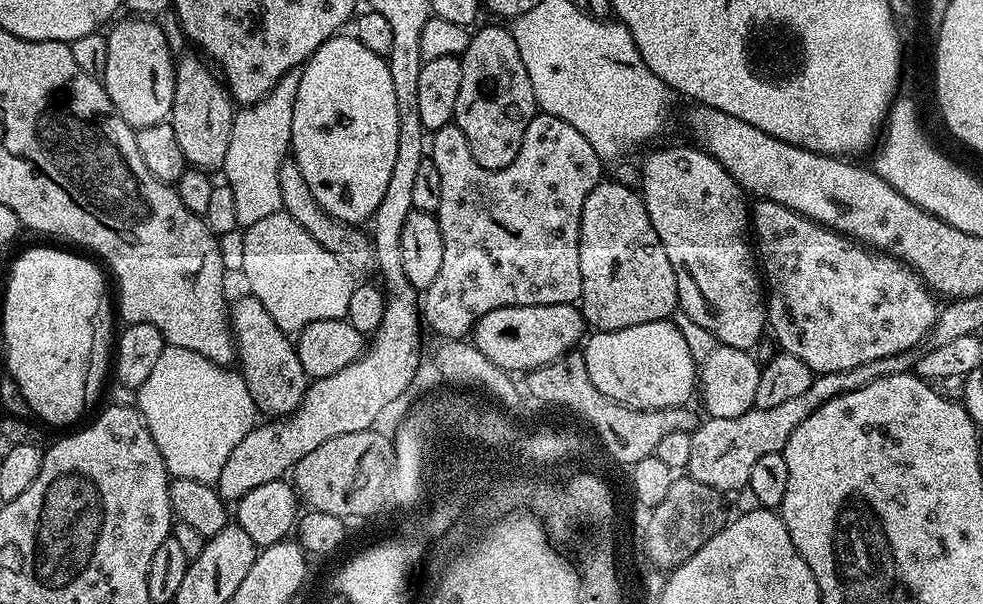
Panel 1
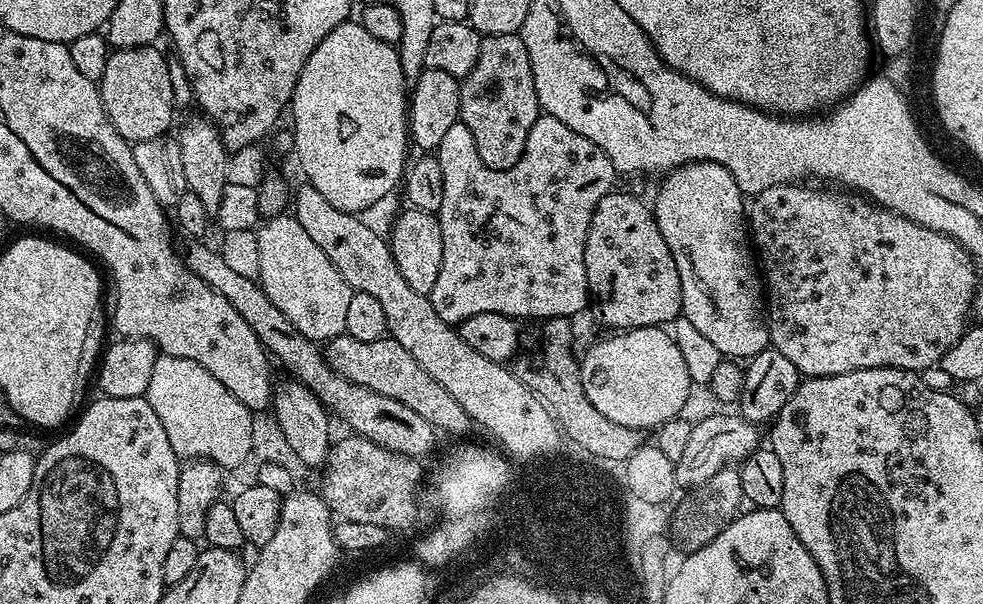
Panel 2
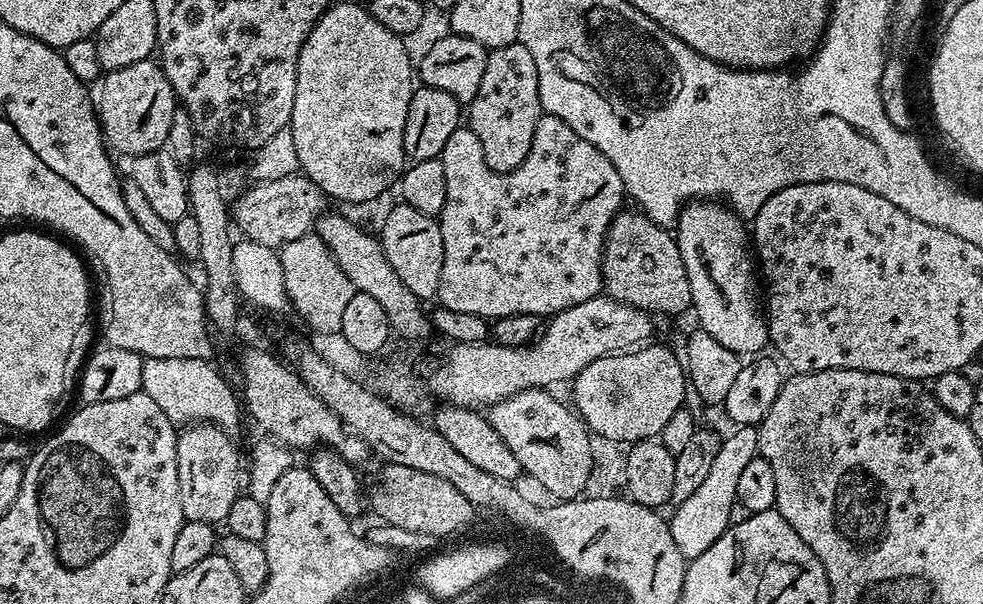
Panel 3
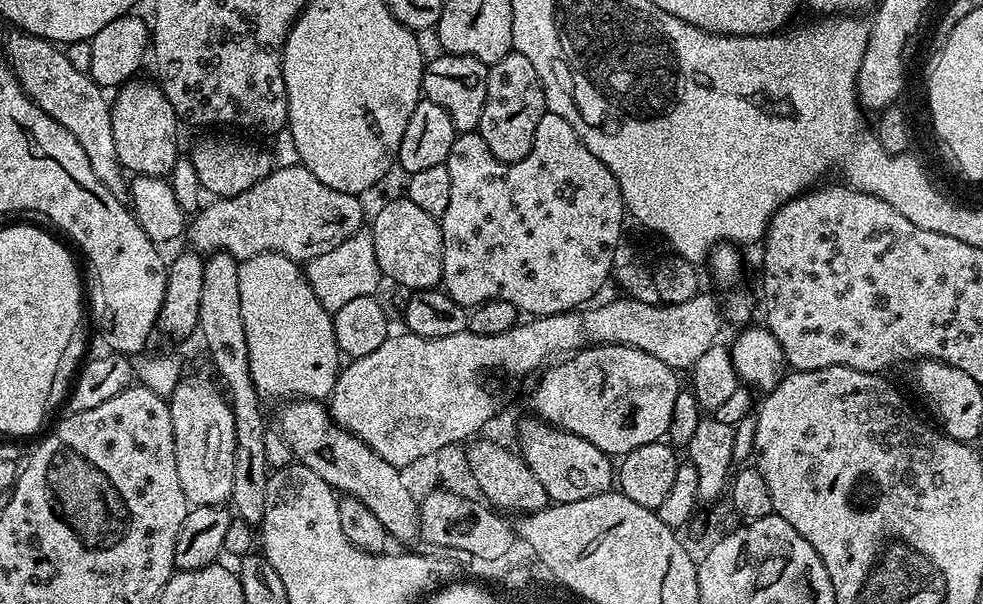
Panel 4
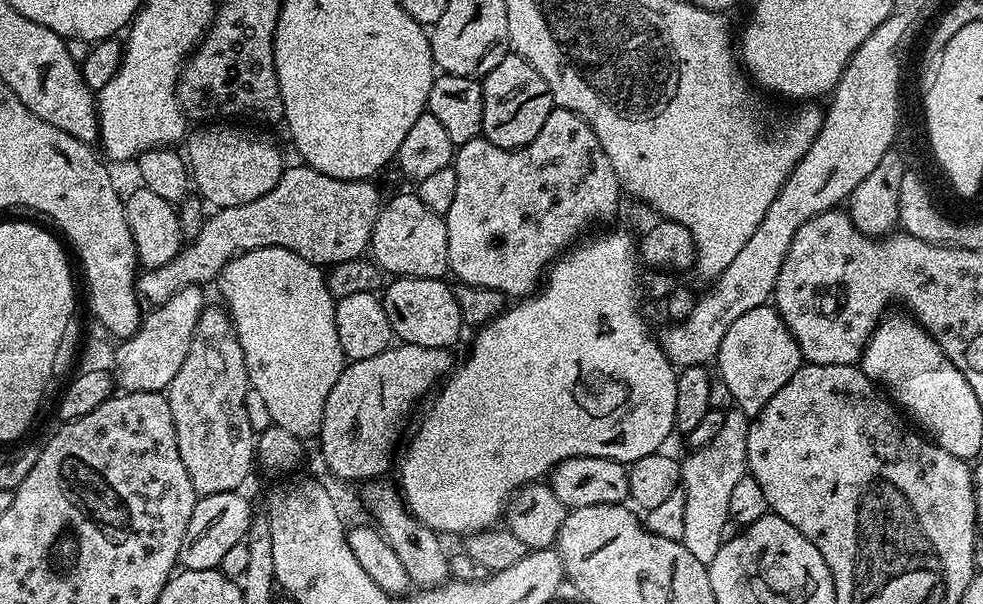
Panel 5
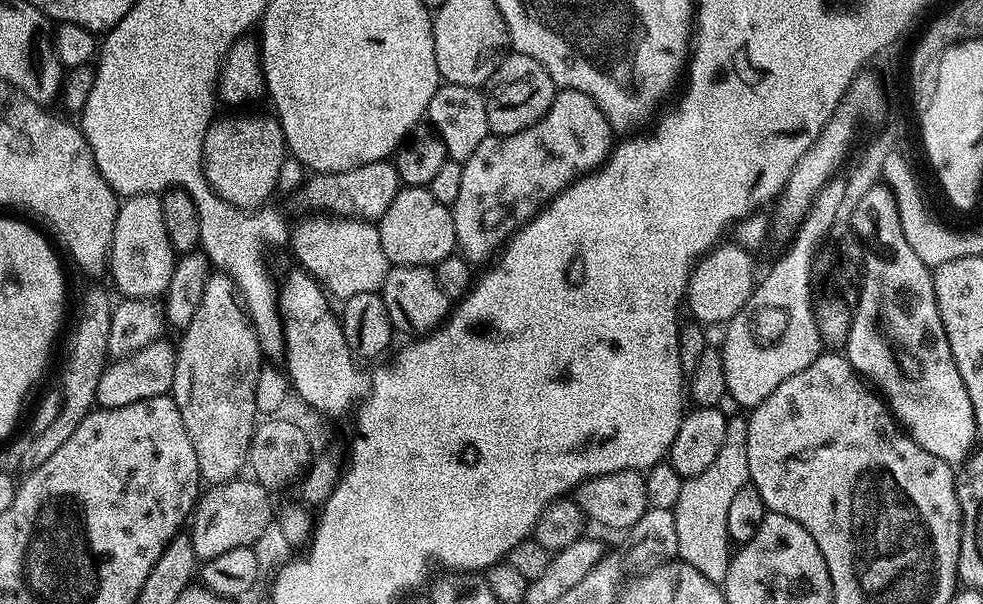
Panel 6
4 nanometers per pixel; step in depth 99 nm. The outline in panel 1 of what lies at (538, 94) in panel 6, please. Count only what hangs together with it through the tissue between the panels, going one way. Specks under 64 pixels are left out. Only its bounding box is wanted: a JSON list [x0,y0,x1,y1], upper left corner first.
[454,24,538,168]

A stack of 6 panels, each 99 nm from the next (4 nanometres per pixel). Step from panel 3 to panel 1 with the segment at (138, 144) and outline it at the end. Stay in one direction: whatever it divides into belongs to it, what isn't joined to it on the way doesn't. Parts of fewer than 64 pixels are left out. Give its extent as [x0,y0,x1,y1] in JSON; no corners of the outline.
[102,18,174,128]

